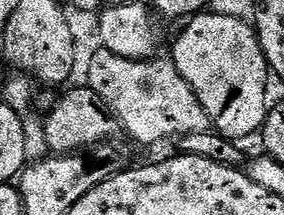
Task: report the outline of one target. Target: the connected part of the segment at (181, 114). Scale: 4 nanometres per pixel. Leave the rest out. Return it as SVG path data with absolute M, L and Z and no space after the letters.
M107 48L95 55L89 71L88 88L104 99L117 117L124 132L142 144L156 144L172 138L181 139L190 133L206 133L213 129L207 111L200 105L188 82L171 59L135 61L120 58Z

